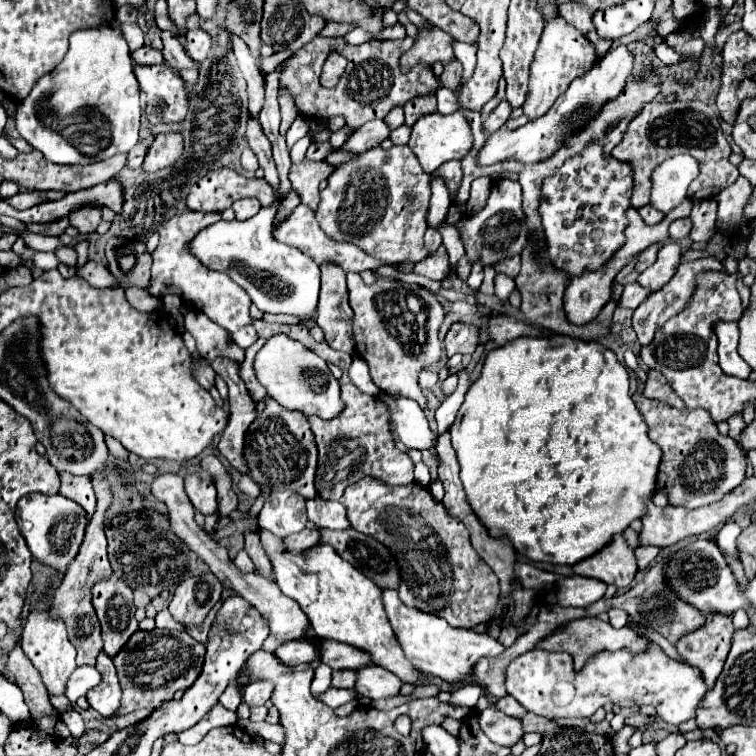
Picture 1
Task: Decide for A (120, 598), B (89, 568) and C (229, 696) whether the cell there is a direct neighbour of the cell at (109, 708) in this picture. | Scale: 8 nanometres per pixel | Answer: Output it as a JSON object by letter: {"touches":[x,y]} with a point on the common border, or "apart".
{"A":{"touches":[107,654]},"B":{"touches":[96,658]},"C":"apart"}

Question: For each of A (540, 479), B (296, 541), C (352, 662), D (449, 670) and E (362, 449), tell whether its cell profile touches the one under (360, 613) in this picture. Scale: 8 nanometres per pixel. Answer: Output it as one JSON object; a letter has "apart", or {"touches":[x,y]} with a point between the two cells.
{"A":"apart","B":{"touches":[298,551]},"C":{"touches":[351,645]},"D":{"touches":[394,634]},"E":"apart"}

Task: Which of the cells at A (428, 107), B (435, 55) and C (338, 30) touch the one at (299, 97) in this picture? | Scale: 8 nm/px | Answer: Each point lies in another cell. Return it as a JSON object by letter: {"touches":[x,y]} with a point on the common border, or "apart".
{"A":{"touches":[415,97]},"B":{"touches":[414,65]},"C":{"touches":[330,37]}}

